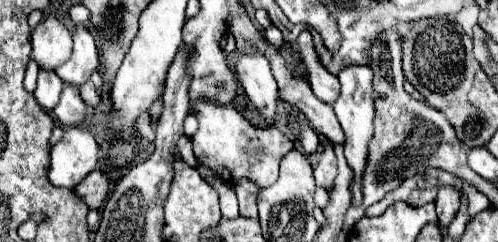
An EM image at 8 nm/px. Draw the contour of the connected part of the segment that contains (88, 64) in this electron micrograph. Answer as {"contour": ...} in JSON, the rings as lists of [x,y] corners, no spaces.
{"contour":[[[78,26],[74,30],[72,58],[66,64],[62,64],[62,68],[56,68],[56,74],[66,84],[82,86],[98,66],[100,66],[100,56],[96,50],[96,42],[88,28]]]}

